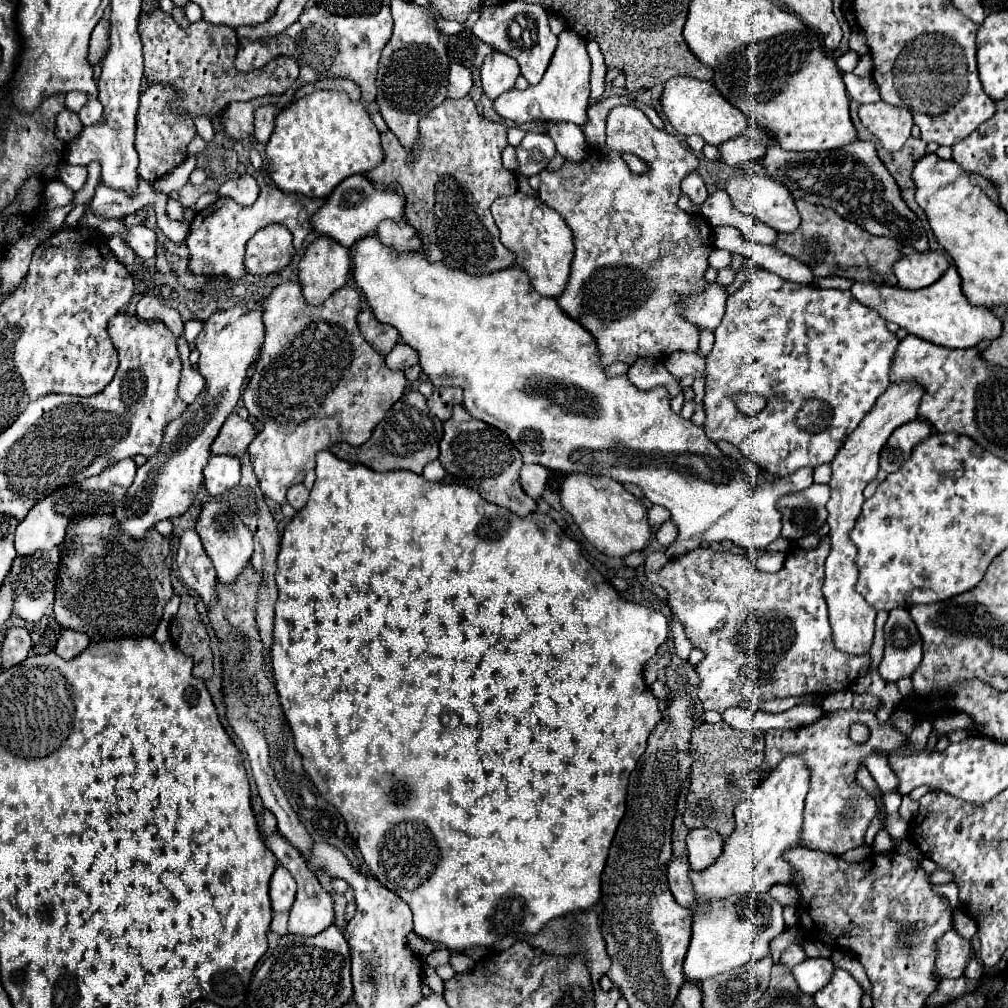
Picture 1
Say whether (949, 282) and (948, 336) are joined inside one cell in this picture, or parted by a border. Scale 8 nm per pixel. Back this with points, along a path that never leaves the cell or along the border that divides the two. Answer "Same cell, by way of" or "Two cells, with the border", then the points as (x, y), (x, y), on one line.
Same cell, by way of (949, 299), (946, 314)

